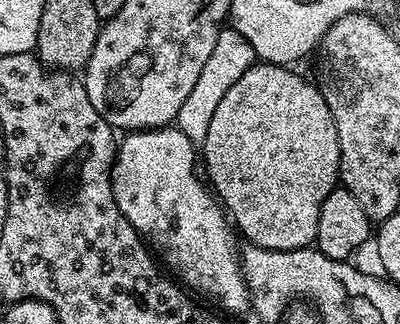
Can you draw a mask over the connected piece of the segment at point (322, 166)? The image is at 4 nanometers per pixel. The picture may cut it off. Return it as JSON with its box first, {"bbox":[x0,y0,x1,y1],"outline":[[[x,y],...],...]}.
{"bbox":[202,64,340,251],"outline":[[[252,64],[246,71],[246,75],[242,75],[242,79],[238,79],[238,83],[234,83],[234,87],[230,87],[230,91],[226,91],[226,95],[222,95],[222,103],[218,103],[214,116],[210,118],[210,127],[207,129],[206,139],[202,143],[202,165],[203,168],[204,165],[208,168],[207,184],[210,186],[211,192],[222,202],[223,208],[226,210],[227,216],[234,222],[239,236],[249,245],[278,251],[306,249],[315,242],[318,231],[318,211],[322,211],[322,203],[326,199],[326,195],[330,195],[330,191],[337,188],[340,180],[338,131],[334,127],[330,107],[313,82],[311,85],[306,78],[299,77],[298,74],[292,72],[296,71],[282,65]]]}

